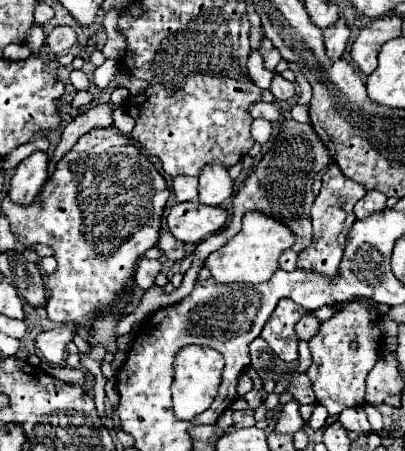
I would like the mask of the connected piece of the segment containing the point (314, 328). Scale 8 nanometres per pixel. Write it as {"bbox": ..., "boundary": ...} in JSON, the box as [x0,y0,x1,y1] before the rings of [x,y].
{"bbox":[295,313,319,341],"boundary":[[[305,313],[303,319],[295,325],[295,333],[303,341],[309,341],[317,331],[319,331],[319,321],[311,313]]]}

